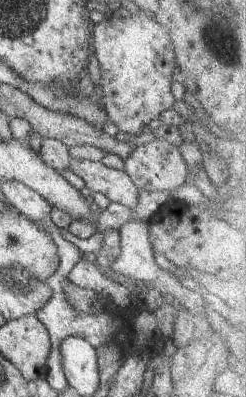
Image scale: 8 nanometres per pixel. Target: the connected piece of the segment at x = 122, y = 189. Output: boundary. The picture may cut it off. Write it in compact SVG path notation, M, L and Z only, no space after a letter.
M70 155L70 169L81 177L91 192L100 191L111 201L117 201L130 209L137 204L138 187L127 172L110 168L102 161L78 160Z

